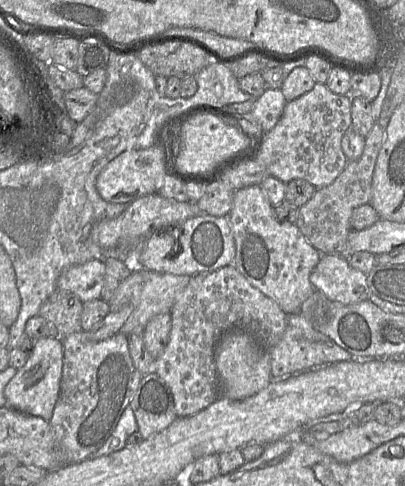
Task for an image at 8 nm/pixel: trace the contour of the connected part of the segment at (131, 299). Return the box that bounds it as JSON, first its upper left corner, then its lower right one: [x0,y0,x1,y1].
[109,270,191,337]

